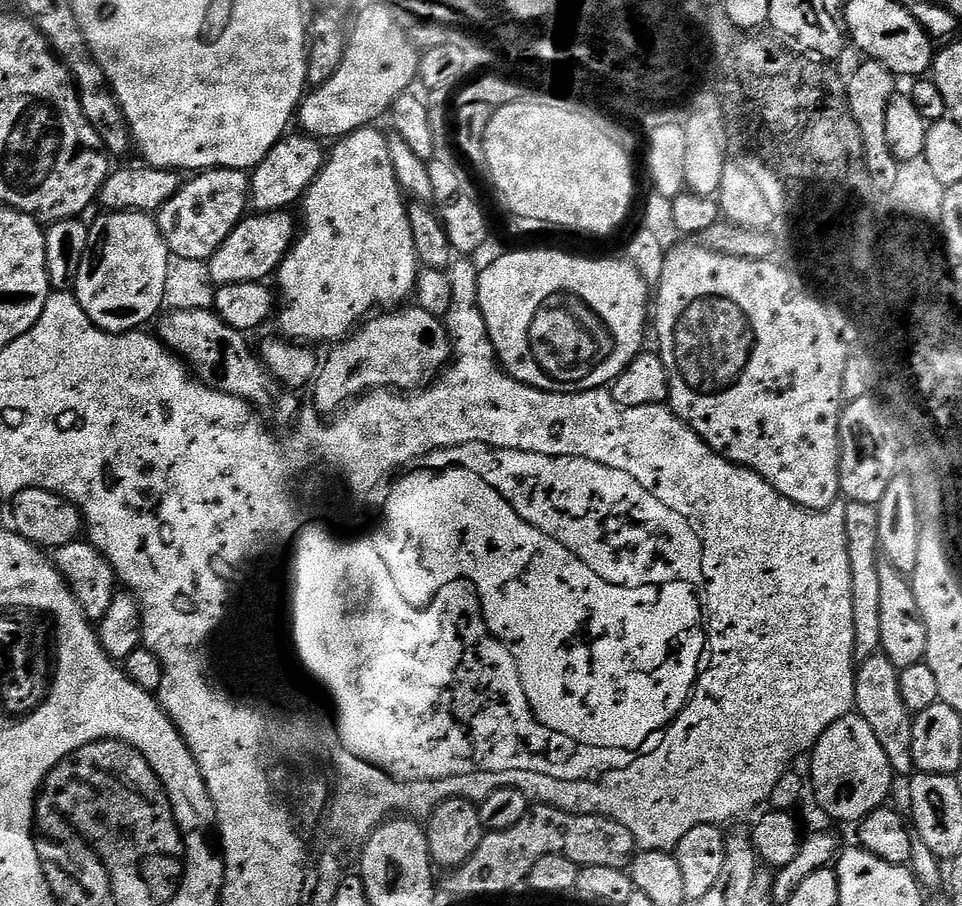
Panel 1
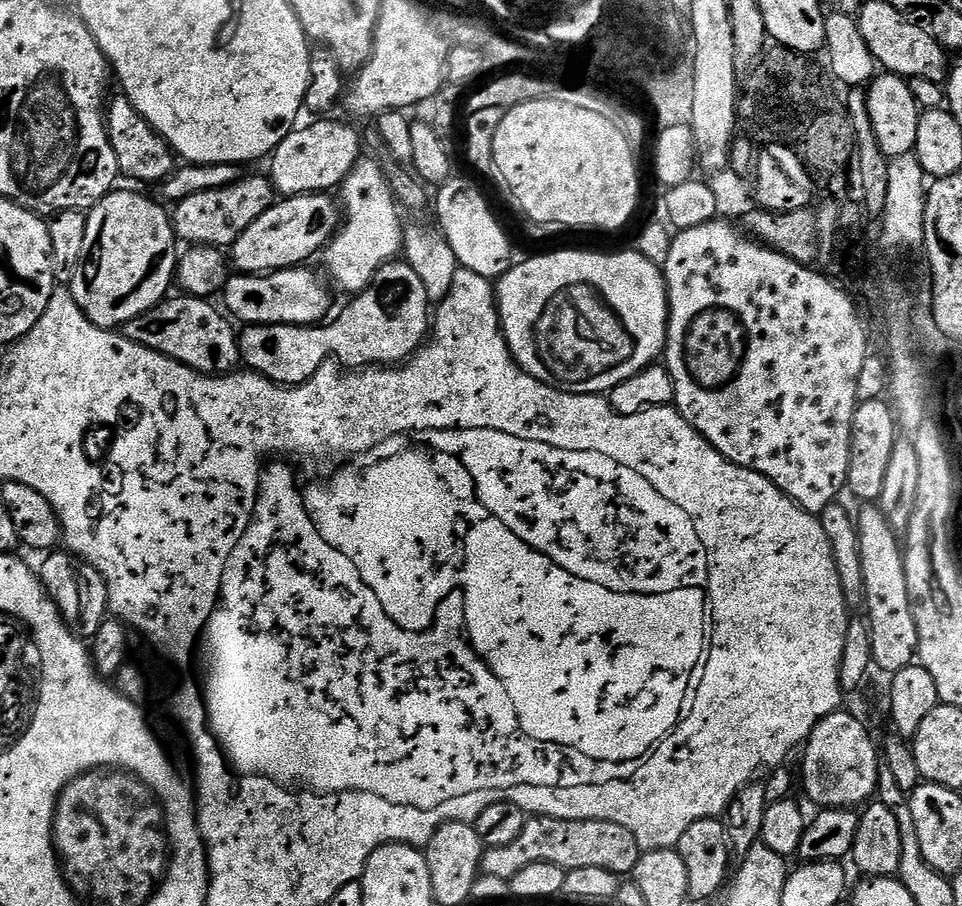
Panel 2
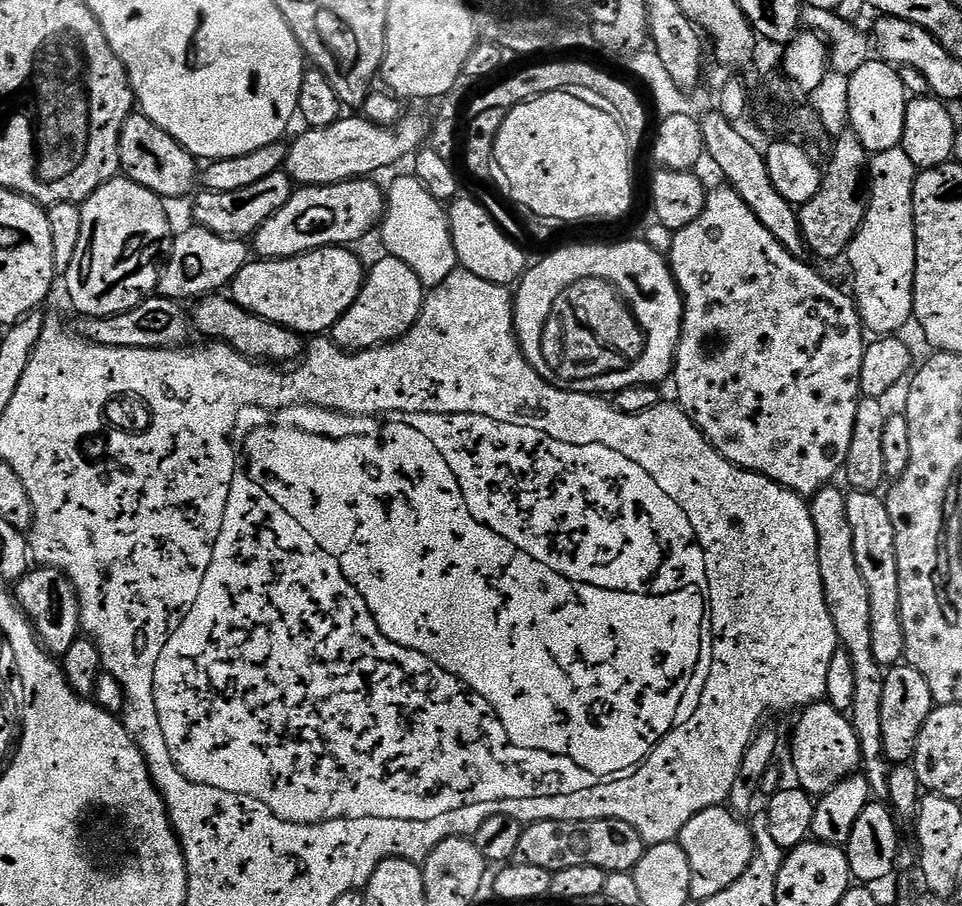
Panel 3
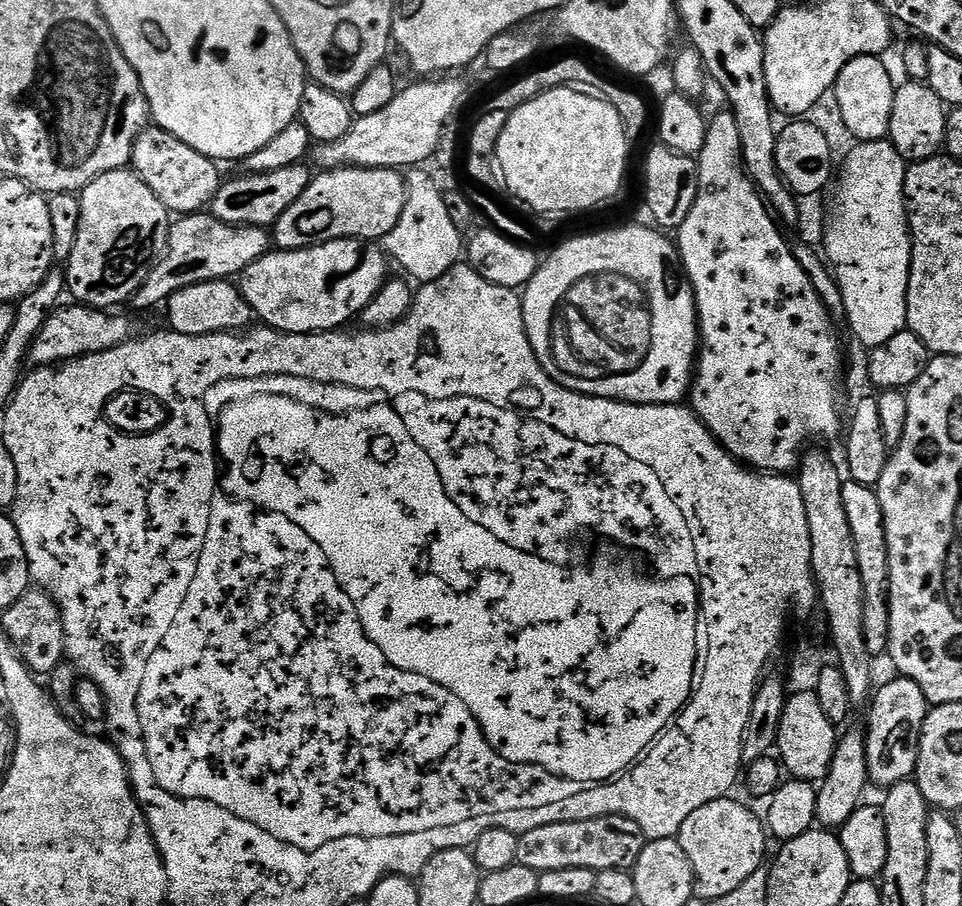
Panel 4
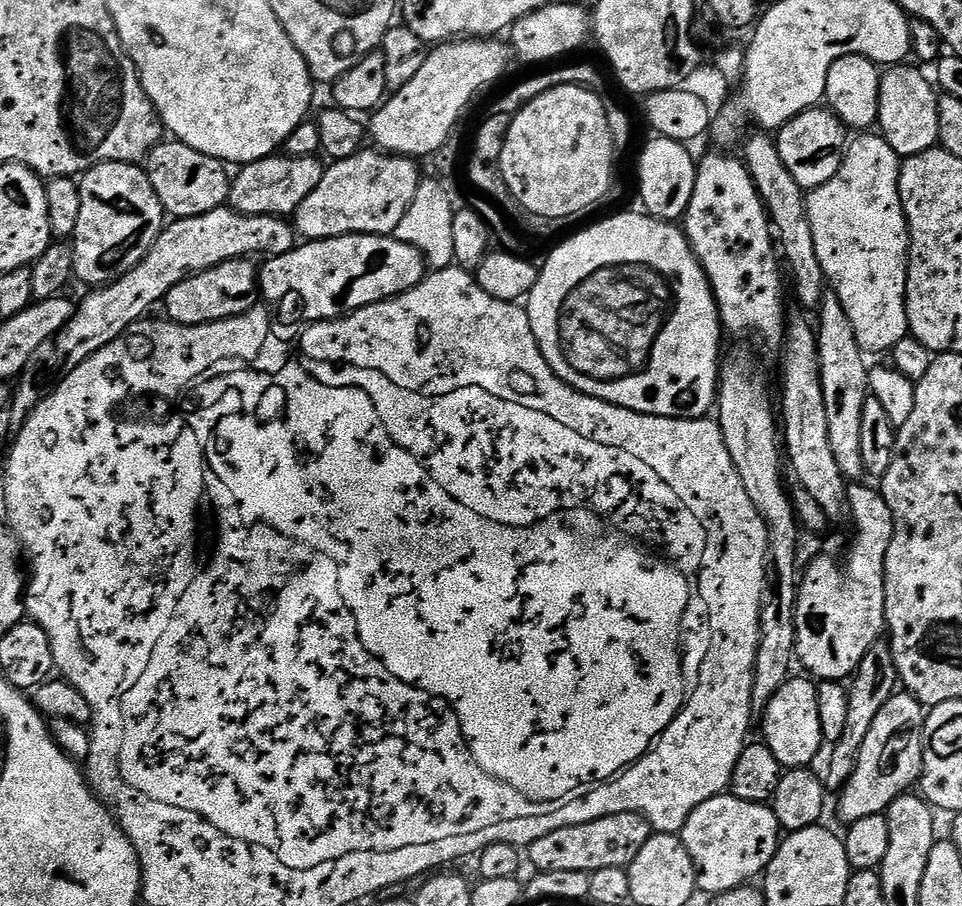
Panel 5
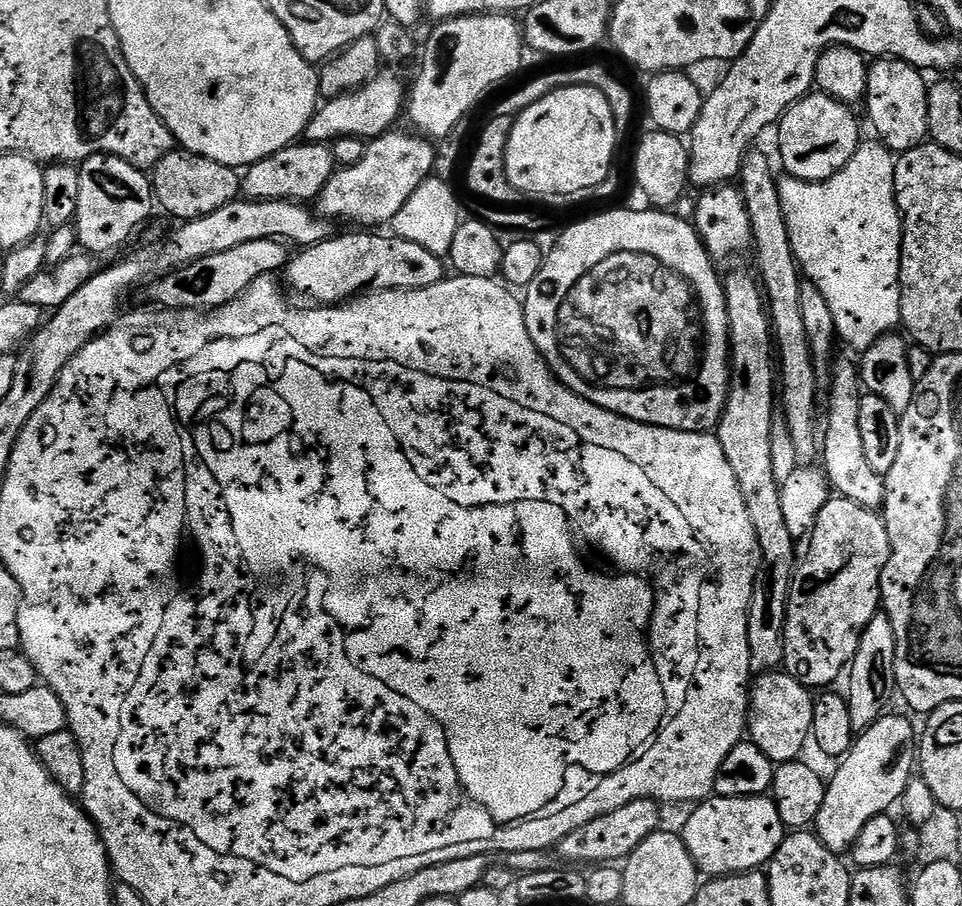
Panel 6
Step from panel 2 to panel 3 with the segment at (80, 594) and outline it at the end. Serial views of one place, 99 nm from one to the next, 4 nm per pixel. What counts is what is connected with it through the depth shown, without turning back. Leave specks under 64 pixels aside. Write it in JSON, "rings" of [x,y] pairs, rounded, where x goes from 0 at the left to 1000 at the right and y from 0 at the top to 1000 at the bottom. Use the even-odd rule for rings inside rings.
{"rings":[[[45,625],[34,626],[25,632],[23,639],[16,641],[15,658],[22,671],[29,678],[34,693],[37,694],[43,711],[59,726],[65,726],[69,717],[77,713],[77,709],[84,705],[85,694],[83,691],[83,661],[79,658],[79,648],[75,646],[75,640],[61,627],[47,627]]]}

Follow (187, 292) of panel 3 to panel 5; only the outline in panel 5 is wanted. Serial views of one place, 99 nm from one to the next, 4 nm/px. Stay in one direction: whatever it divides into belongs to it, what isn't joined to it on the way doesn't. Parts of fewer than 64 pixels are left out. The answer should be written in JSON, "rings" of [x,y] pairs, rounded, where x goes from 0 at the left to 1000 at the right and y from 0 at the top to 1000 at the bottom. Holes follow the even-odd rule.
{"rings":[[[234,227],[227,232],[218,232],[218,236],[210,236],[192,243],[180,242],[166,257],[160,272],[156,272],[152,285],[148,285],[148,289],[143,289],[143,294],[139,294],[139,298],[135,298],[135,302],[131,302],[125,309],[120,309],[116,313],[97,317],[93,321],[93,327],[79,336],[79,344],[69,355],[67,363],[54,375],[40,382],[35,395],[31,395],[31,400],[21,411],[15,424],[12,445],[6,456],[7,462],[12,462],[14,474],[21,474],[28,466],[29,458],[49,437],[58,432],[67,416],[72,415],[81,404],[85,404],[85,400],[89,400],[89,395],[102,391],[102,386],[114,382],[114,377],[128,371],[137,358],[144,358],[147,353],[151,352],[157,345],[154,343],[161,336],[163,339],[169,332],[170,326],[177,320],[181,320],[181,316],[185,316],[185,311],[189,311],[193,306],[203,301],[218,298],[236,287],[266,285],[269,278],[277,278],[275,280],[280,284],[295,281],[308,274],[309,269],[310,262],[305,248],[298,242],[290,238],[261,238],[260,236],[244,234],[242,230]]]}

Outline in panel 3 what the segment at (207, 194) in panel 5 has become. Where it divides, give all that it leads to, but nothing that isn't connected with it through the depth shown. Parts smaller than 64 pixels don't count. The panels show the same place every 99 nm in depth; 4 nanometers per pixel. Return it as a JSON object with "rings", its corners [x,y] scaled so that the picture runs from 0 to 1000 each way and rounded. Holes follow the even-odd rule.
{"rings":[[[138,126],[131,130],[123,157],[123,170],[125,171],[125,190],[132,198],[143,201],[143,205],[152,205],[152,210],[156,210],[161,216],[172,222],[187,221],[195,215],[199,217],[205,211],[205,173],[193,167],[178,148],[168,143],[168,139],[161,137],[155,128]]]}

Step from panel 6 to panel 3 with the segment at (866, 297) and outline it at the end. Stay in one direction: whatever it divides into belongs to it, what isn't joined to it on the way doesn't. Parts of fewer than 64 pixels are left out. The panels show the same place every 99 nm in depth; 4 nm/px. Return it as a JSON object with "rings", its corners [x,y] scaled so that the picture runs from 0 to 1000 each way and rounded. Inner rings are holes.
{"rings":[[[926,163],[920,168],[910,169],[904,177],[904,215],[900,221],[898,244],[890,260],[881,269],[879,288],[886,295],[886,318],[890,340],[894,343],[894,354],[899,363],[912,372],[935,368],[936,361],[943,353],[949,352],[950,298],[952,297],[952,251],[948,215],[953,187],[946,174],[942,174],[940,164]]]}

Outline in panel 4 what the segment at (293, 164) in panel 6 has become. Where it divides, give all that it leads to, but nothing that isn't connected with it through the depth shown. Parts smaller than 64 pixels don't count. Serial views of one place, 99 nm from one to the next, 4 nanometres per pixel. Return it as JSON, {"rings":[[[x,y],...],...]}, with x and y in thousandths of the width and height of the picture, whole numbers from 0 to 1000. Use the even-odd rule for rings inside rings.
{"rings":[[[313,179],[296,183],[293,188],[281,188],[281,192],[249,192],[246,199],[234,198],[220,220],[219,237],[236,247],[262,247],[265,252],[279,252],[286,248],[287,243],[293,241],[306,223],[310,223],[310,219],[314,219],[314,210],[322,205],[325,193],[325,187]]]}

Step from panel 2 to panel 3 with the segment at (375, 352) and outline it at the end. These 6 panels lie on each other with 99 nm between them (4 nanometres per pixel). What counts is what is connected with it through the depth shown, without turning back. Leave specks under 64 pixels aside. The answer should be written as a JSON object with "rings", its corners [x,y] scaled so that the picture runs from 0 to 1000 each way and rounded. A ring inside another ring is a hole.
{"rings":[[[399,280],[391,292],[380,300],[378,318],[372,325],[368,338],[343,364],[343,371],[354,385],[378,389],[405,375],[420,371],[441,341],[443,319],[435,311],[435,302],[414,285]],[[217,325],[205,330],[202,339],[204,341],[199,341],[198,344],[198,358],[203,365],[205,362],[210,370],[217,371],[215,373],[217,376],[236,380],[238,384],[251,389],[263,400],[286,400],[291,403],[297,401],[298,397],[307,398],[313,392],[313,368],[302,366],[299,362],[293,362],[277,351],[268,351],[260,347],[236,326]],[[283,397],[288,397],[288,400]]]}

